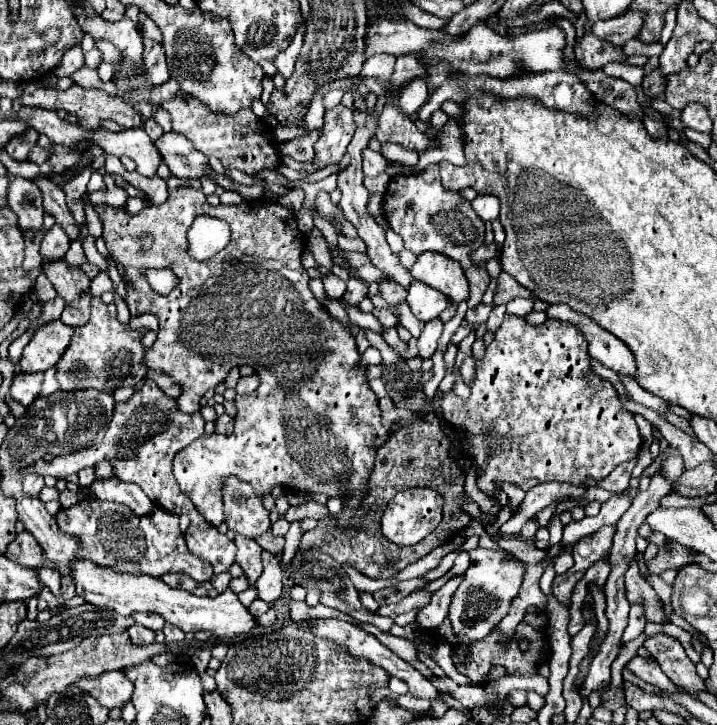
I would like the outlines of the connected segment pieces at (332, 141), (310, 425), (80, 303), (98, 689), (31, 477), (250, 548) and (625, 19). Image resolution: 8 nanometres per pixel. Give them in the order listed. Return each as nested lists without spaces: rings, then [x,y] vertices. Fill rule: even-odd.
[[[339,103],[333,109],[325,111],[325,125],[321,129],[319,141],[315,143],[315,159],[313,163],[319,167],[339,163],[347,153],[347,145],[355,133],[353,109]]]
[[[181,187],[171,191],[163,205],[149,205],[133,217],[129,217],[125,209],[103,205],[101,221],[103,237],[107,239],[111,257],[125,267],[129,311],[133,315],[153,313],[159,317],[161,329],[153,347],[145,351],[145,365],[149,369],[167,373],[183,385],[183,395],[177,399],[183,413],[199,411],[199,401],[205,391],[223,383],[231,367],[251,365],[255,369],[257,363],[249,363],[249,359],[237,357],[259,357],[259,361],[263,361],[263,369],[259,369],[261,385],[251,395],[237,395],[235,431],[231,435],[199,437],[195,443],[175,455],[175,479],[181,491],[195,503],[197,511],[215,527],[223,523],[221,483],[227,475],[237,475],[255,489],[285,485],[303,493],[335,495],[337,491],[343,491],[343,503],[357,501],[367,489],[367,477],[371,473],[375,453],[387,441],[389,431],[381,425],[377,397],[365,381],[367,369],[359,367],[361,355],[355,347],[355,337],[323,309],[309,289],[309,275],[301,265],[303,237],[291,209],[273,201],[249,201],[233,207],[211,207],[205,201],[203,191]],[[197,215],[223,219],[231,227],[229,245],[203,263],[187,255],[187,229]],[[159,267],[171,269],[179,279],[177,287],[169,295],[157,295],[147,283],[145,269]],[[221,347],[227,349],[221,353]],[[355,479],[359,485],[351,485]]]
[[[91,291],[81,293],[79,299],[75,299],[73,303],[69,303],[63,313],[61,313],[61,321],[69,327],[81,327],[89,321],[91,317]]]
[[[107,671],[95,679],[81,679],[73,685],[91,693],[107,709],[123,709],[133,695],[133,683],[123,671]]]
[[[29,473],[29,475],[25,475],[25,479],[23,479],[23,489],[25,489],[29,495],[37,497],[39,491],[41,491],[43,487],[45,487],[45,483],[43,483],[43,475],[37,475],[37,473]]]
[[[243,535],[235,537],[235,545],[237,545],[237,565],[243,567],[245,577],[253,585],[263,571],[263,565],[261,565],[263,549],[255,543],[255,539],[243,537]]]
[[[627,11],[623,17],[615,17],[611,21],[601,21],[599,25],[593,25],[591,31],[597,37],[603,37],[613,45],[623,47],[629,39],[635,39],[639,35],[639,31],[643,29],[643,23],[645,23],[645,13]]]

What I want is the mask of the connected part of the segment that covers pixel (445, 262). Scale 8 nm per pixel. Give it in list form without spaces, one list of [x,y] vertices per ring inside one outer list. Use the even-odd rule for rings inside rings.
[[[441,253],[419,255],[417,263],[411,269],[411,275],[413,279],[441,291],[453,305],[459,305],[469,297],[467,279],[461,265],[457,261],[451,261],[451,257],[443,257]]]

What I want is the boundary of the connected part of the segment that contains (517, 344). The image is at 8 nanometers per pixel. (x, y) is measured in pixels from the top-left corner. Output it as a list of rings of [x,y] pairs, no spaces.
[[[505,313],[501,327],[495,331],[495,339],[485,347],[485,355],[476,361],[476,377],[469,385],[469,399],[463,401],[453,391],[441,397],[441,417],[459,437],[463,455],[475,461],[481,473],[477,475],[477,487],[487,497],[495,497],[495,491],[501,489],[497,483],[509,483],[523,491],[545,481],[587,487],[587,479],[603,481],[619,463],[637,457],[641,449],[637,423],[621,405],[615,387],[591,369],[589,359],[585,359],[589,357],[587,353],[585,339],[571,323],[547,319],[535,327],[521,317]]]

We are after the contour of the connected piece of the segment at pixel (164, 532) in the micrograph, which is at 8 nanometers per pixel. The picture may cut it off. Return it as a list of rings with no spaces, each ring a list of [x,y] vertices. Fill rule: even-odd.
[[[87,497],[75,507],[59,509],[55,519],[59,529],[83,539],[85,547],[79,551],[79,557],[91,559],[97,565],[119,569],[119,573],[143,573],[151,577],[163,577],[167,573],[187,573],[195,581],[209,581],[213,577],[211,563],[195,557],[187,549],[185,537],[179,529],[179,517],[159,509],[159,505],[155,505],[149,515],[137,517],[127,505]]]

